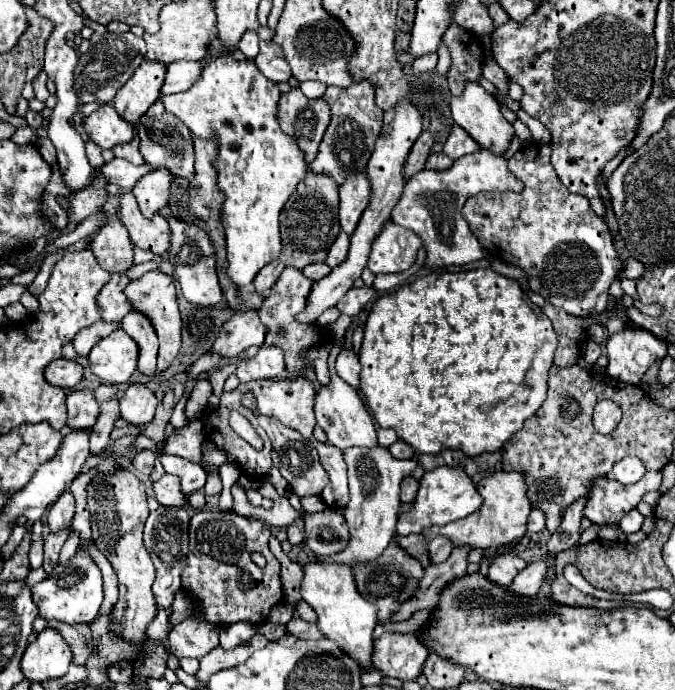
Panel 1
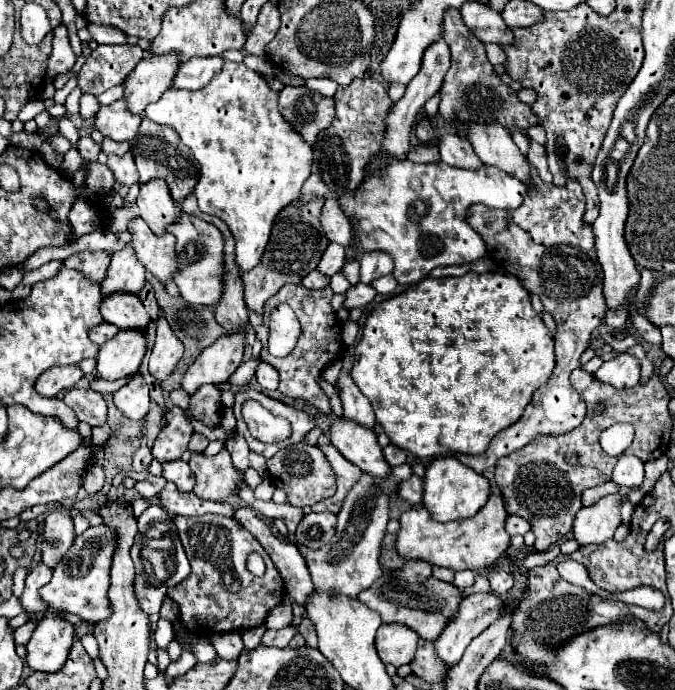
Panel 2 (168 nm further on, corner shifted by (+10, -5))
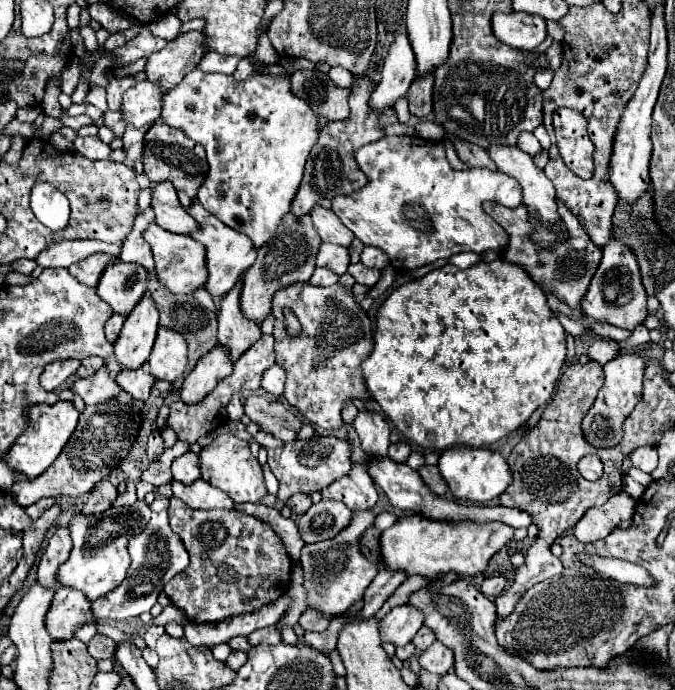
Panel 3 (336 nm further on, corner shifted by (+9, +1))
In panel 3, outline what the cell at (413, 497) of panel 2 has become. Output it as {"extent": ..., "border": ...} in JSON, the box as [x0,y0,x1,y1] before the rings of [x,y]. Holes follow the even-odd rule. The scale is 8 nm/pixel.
{"extent":[418,465,448,495],"border":[[[422,465],[422,467],[418,469],[418,473],[420,473],[422,481],[428,485],[428,489],[430,489],[434,495],[446,495],[446,493],[448,493],[446,483],[442,481],[442,477],[440,477],[440,473],[438,473],[438,467],[434,467],[434,465]]]}

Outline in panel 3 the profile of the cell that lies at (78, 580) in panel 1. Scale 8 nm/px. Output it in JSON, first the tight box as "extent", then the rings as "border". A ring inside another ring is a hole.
{"extent":[56,501,150,601],"border":[[[136,501],[130,507],[110,507],[100,515],[84,515],[84,513],[74,515],[68,525],[68,529],[72,531],[74,547],[70,559],[58,569],[56,581],[62,587],[82,591],[88,597],[88,601],[96,601],[106,593],[110,593],[126,577],[130,565],[130,555],[126,549],[128,541],[134,535],[142,533],[148,519],[150,507],[146,505],[146,501]]]}

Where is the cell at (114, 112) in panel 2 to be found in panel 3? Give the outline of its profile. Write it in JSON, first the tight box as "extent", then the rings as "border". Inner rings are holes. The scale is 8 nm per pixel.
{"extent":[122,81,162,129],"border":[[[150,81],[136,83],[122,99],[122,119],[136,129],[154,123],[160,117],[162,89]]]}

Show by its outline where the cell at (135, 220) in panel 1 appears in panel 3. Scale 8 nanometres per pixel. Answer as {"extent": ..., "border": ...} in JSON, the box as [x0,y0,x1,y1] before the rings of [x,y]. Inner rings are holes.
{"extent":[144,223,206,293],"border":[[[152,223],[144,231],[144,241],[150,245],[156,265],[156,277],[166,285],[172,293],[192,293],[194,289],[202,287],[206,281],[206,259],[204,259],[204,245],[194,241],[190,235],[176,235],[168,233],[156,223]]]}

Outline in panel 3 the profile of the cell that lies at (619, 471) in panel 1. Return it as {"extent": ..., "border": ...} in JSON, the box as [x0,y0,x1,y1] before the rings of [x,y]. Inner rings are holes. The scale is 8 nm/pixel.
{"extent":[630,447,658,473],"border":[[[638,447],[630,453],[630,461],[632,461],[632,467],[644,473],[652,473],[658,465],[658,453],[654,447]]]}

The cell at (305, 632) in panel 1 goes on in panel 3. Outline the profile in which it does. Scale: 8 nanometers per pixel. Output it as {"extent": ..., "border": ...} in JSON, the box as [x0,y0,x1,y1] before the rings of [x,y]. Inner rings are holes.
{"extent":[248,627,282,645],"border":[[[266,627],[266,629],[256,629],[254,633],[250,633],[248,641],[250,641],[250,645],[260,645],[260,643],[278,645],[278,643],[282,643],[282,635],[276,627]]]}

